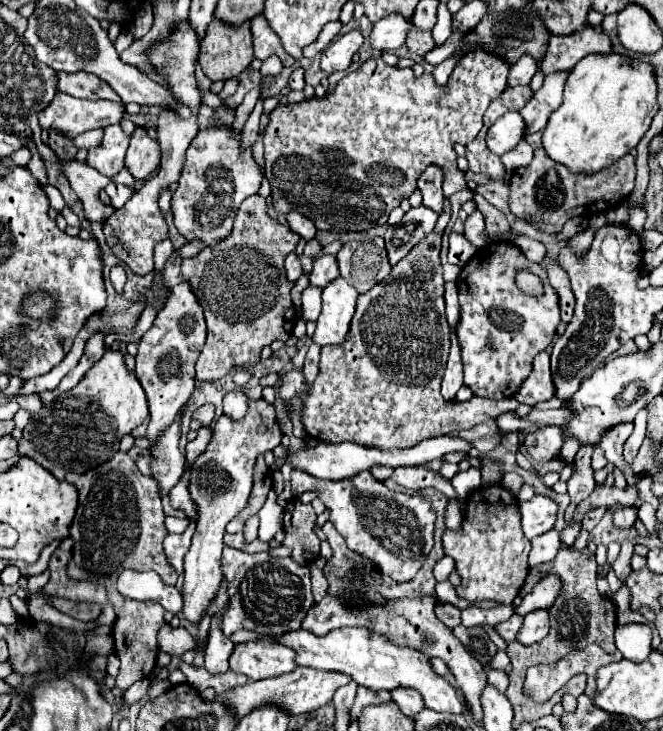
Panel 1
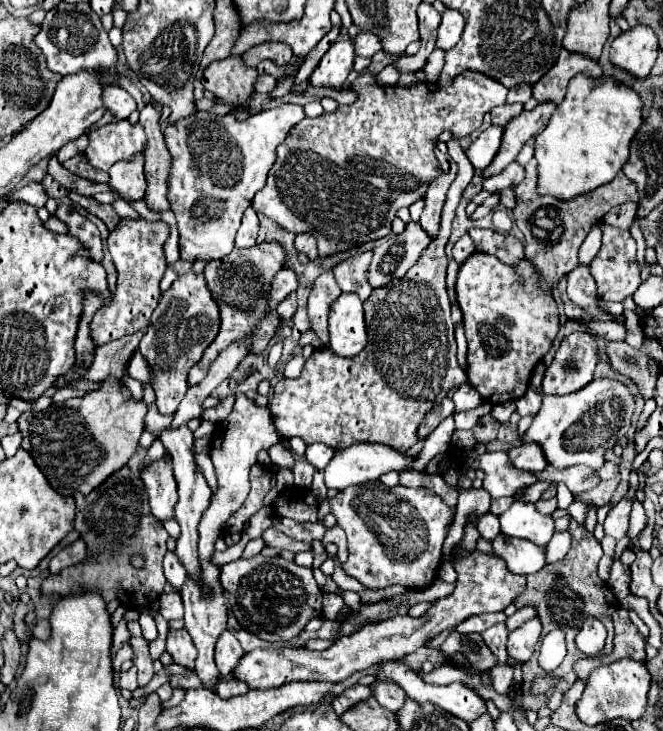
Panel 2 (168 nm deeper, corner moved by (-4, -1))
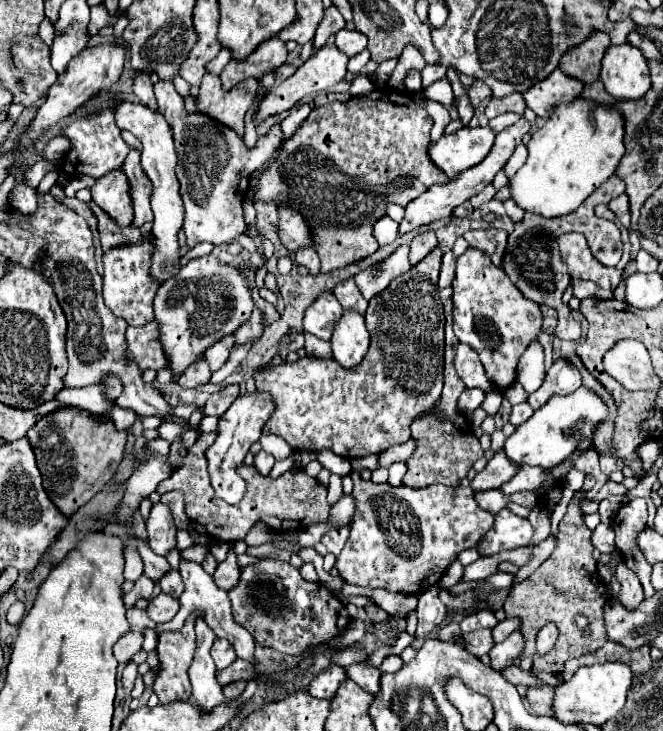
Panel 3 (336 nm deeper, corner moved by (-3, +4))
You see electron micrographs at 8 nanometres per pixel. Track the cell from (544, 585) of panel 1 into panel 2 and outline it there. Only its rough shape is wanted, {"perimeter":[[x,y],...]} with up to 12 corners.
{"perimeter":[[531,606],[519,608],[507,618],[507,630],[519,628],[523,622],[537,616]]}

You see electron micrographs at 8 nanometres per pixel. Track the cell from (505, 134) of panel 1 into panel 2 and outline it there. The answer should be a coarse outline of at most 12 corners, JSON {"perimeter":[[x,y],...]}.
{"perimeter":[[489,126],[465,150],[483,170],[501,146],[503,128]]}

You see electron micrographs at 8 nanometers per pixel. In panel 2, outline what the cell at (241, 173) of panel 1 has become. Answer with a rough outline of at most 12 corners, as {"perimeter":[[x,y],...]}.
{"perimeter":[[305,118],[167,124],[181,260],[219,260]]}

